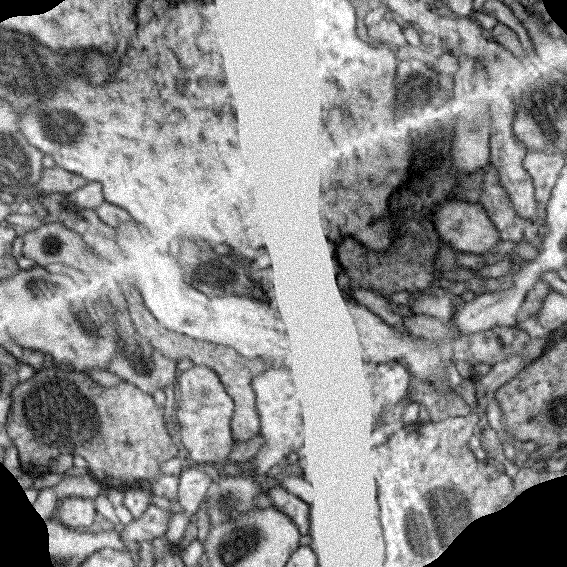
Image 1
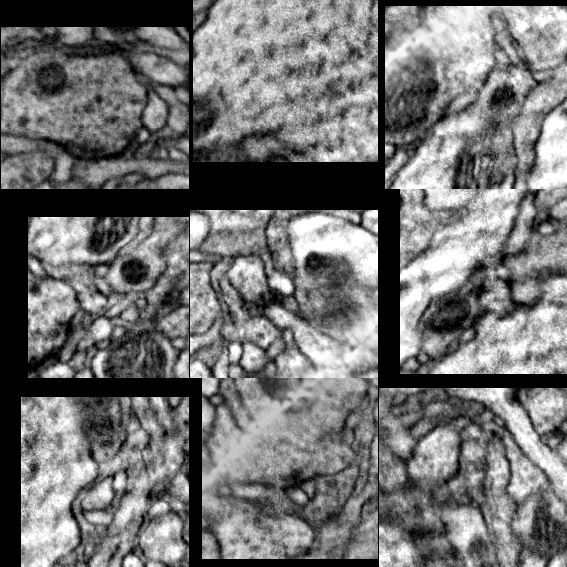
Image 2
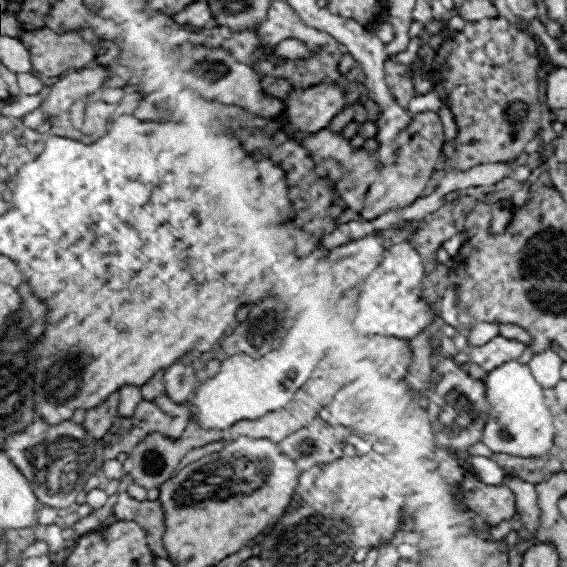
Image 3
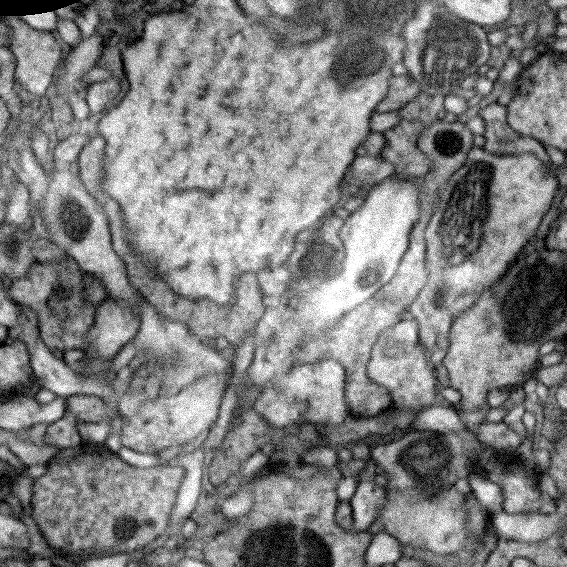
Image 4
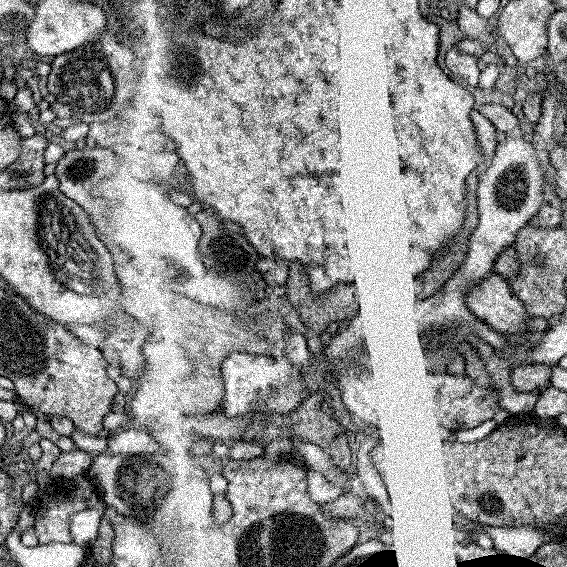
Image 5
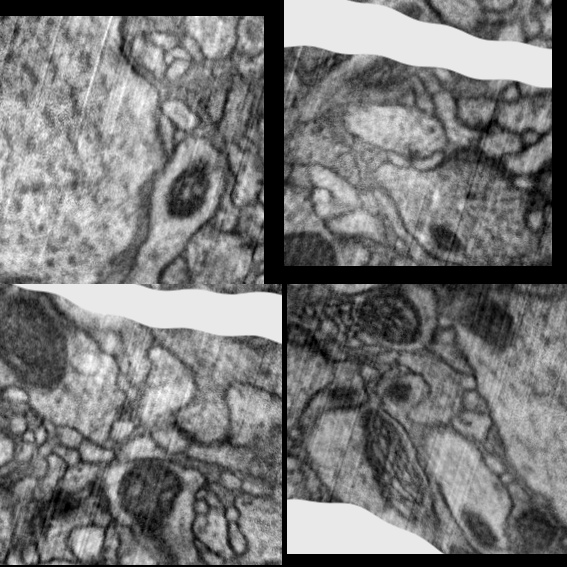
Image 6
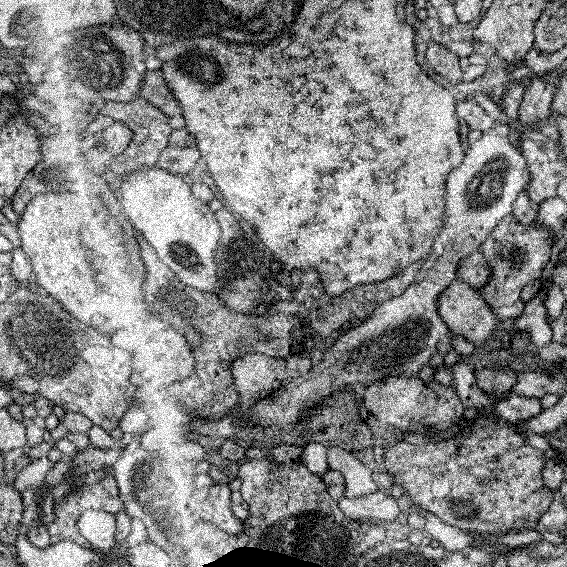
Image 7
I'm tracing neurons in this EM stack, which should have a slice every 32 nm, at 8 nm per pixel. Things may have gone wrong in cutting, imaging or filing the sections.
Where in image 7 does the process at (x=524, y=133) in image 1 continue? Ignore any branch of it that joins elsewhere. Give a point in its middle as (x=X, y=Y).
(x=553, y=214)

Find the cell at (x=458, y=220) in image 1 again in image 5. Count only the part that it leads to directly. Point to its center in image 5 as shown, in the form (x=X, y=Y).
(x=494, y=304)

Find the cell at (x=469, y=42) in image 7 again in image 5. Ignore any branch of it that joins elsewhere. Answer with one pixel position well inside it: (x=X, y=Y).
(x=472, y=47)

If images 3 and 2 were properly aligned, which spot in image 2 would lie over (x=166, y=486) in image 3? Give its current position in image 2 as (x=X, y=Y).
(x=110, y=258)

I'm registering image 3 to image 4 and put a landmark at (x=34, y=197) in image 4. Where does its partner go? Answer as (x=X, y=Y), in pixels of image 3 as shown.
(x=185, y=28)

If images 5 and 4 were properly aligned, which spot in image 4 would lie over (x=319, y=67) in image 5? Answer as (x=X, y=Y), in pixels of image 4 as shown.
(x=208, y=83)

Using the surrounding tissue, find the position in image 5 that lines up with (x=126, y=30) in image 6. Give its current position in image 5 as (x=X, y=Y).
(x=440, y=41)

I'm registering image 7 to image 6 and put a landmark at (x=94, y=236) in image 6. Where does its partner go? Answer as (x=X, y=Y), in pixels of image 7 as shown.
(x=393, y=219)

